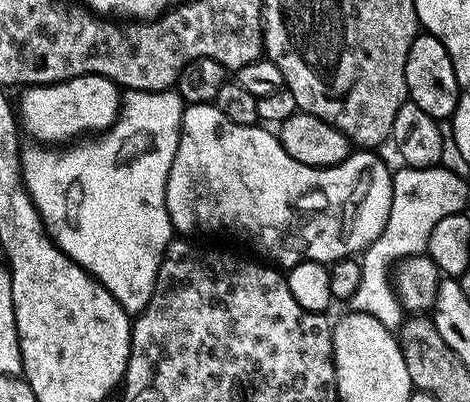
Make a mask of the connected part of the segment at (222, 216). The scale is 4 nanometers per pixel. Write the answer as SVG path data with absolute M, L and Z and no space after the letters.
M216 103L211 104L191 104L188 105L181 119L181 137L175 158L171 162L171 170L167 178L167 190L165 191L165 205L169 211L169 217L174 229L181 234L189 234L193 228L193 216L205 228L210 228L213 232L221 232L226 228L229 232L238 232L251 247L257 252L262 252L266 261L288 270L294 268L299 262L304 260L314 260L323 265L330 265L335 260L356 257L364 253L370 244L379 238L383 226L387 226L387 218L391 214L391 194L393 193L393 177L391 168L388 168L383 161L377 157L378 153L373 150L354 151L343 162L339 162L330 168L312 168L303 166L303 162L295 162L287 150L283 150L280 140L268 127L252 124L251 126L239 126L231 122L223 114L223 110L217 108Z

